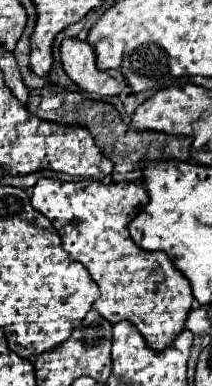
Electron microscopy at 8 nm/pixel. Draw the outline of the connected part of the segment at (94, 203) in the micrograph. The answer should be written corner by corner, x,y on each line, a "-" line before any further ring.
39,179
33,187
31,203
33,209
53,223
69,257
83,263
99,285
101,297
93,307
107,321
133,323
145,337
147,345
155,351
163,351
181,333
193,303
189,281
173,269
165,253
149,253
137,247
127,229
133,215
149,203
149,195
141,183
105,185
89,179
73,183

